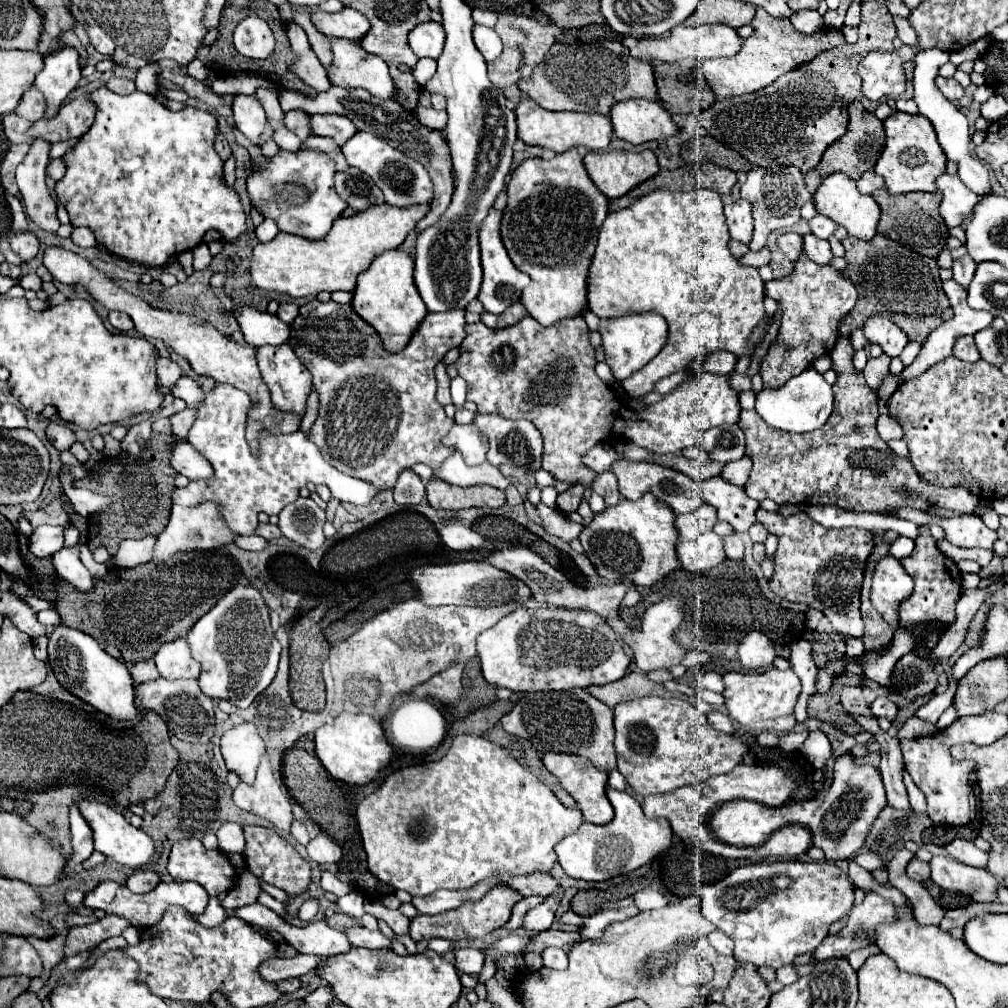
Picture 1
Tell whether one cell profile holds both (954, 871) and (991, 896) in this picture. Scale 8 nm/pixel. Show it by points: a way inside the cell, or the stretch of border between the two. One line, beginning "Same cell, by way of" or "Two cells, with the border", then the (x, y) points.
Same cell, by way of (973, 886)

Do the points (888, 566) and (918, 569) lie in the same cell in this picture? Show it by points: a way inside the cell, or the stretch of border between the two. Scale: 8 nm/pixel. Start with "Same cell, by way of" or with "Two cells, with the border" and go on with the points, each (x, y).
Two cells, with the border (896, 628), (896, 620), (898, 619), (896, 610), (898, 610), (900, 602), (907, 599), (914, 589), (911, 576), (903, 569), (900, 561)

